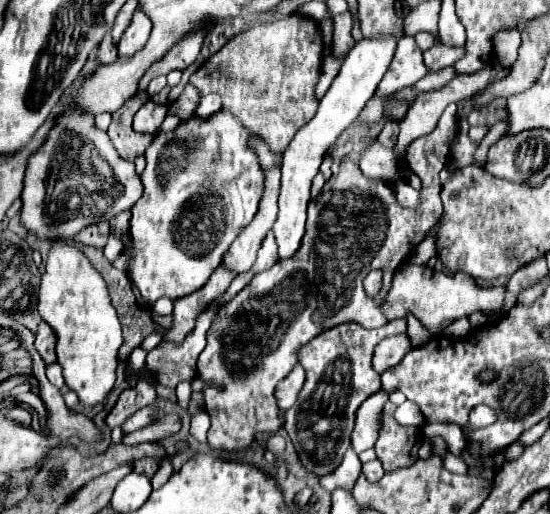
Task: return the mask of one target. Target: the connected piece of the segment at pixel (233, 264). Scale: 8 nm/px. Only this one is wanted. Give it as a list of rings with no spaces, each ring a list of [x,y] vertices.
[[[273,166],[265,170],[265,190],[263,198],[259,202],[257,216],[251,220],[245,230],[235,238],[235,242],[225,252],[225,258],[221,260],[221,266],[227,270],[233,270],[233,274],[247,272],[257,258],[257,250],[261,248],[261,242],[265,234],[271,230],[275,218],[277,218],[277,196],[279,196],[279,166]]]

